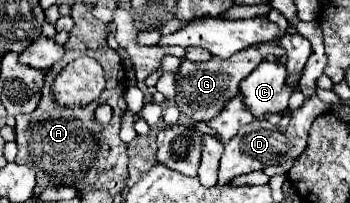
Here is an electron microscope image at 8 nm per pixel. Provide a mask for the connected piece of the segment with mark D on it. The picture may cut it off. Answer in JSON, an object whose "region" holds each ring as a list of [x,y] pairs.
{"region":[[[309,97],[305,99],[305,103],[289,113],[289,125],[287,127],[279,127],[279,125],[271,125],[269,121],[253,121],[249,125],[243,125],[239,129],[239,133],[225,145],[223,157],[221,157],[221,165],[219,165],[219,181],[217,185],[229,185],[235,177],[243,175],[243,173],[253,173],[253,171],[263,171],[269,165],[281,165],[287,159],[293,159],[297,155],[303,153],[303,149],[307,147],[307,135],[311,129],[311,123],[329,109],[327,103],[323,103],[319,97]]]}

